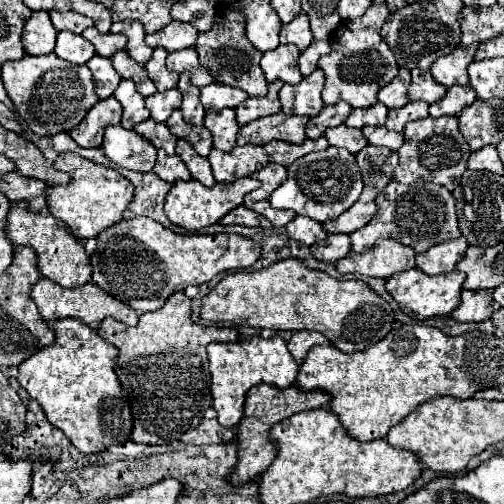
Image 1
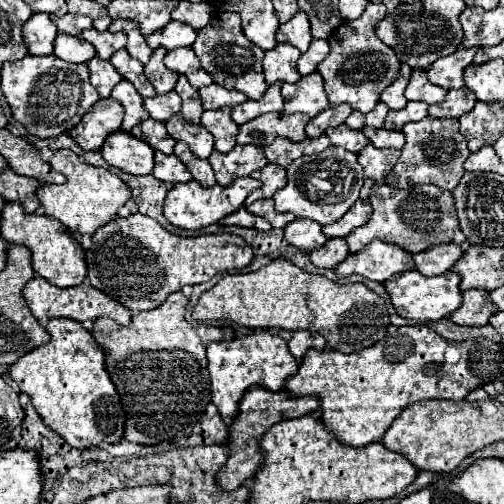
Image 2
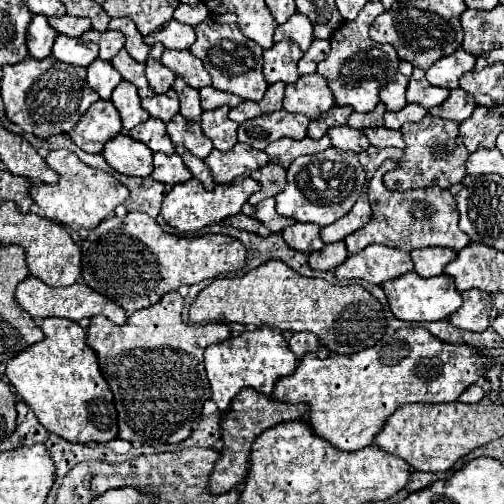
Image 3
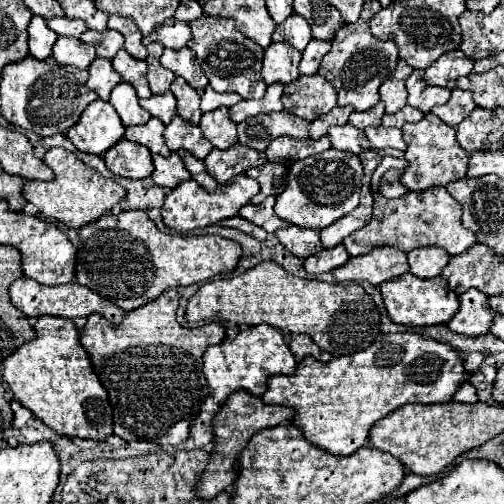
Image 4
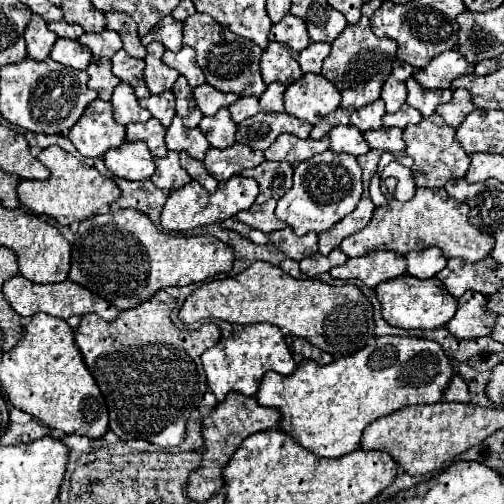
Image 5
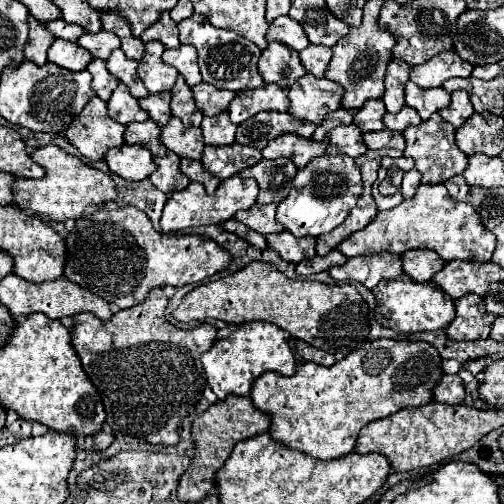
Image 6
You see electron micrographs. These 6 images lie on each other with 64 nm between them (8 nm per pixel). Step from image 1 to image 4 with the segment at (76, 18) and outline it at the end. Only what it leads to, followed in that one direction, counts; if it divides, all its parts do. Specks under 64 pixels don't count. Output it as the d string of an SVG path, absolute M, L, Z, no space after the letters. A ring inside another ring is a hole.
M56 18L56 20L48 20L48 26L58 34L58 36L74 36L78 38L82 32L86 32L86 24L82 20L68 20L64 18Z

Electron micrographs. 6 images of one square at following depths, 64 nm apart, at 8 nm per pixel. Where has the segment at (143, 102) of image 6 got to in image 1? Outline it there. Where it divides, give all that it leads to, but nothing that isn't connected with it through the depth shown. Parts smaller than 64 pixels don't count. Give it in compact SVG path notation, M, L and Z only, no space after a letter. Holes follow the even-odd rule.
M178 88L146 98L146 108L150 110L150 118L156 122L166 122L172 110L180 108L180 104L182 104L182 96Z

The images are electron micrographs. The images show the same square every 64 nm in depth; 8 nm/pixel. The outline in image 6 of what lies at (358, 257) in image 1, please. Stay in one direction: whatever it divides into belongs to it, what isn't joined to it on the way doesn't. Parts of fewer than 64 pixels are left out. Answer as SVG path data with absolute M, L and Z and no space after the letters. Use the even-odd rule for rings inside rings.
M378 252L360 258L348 258L342 266L332 266L328 274L338 280L356 280L368 290L376 288L380 280L392 280L402 274L402 260L392 252Z

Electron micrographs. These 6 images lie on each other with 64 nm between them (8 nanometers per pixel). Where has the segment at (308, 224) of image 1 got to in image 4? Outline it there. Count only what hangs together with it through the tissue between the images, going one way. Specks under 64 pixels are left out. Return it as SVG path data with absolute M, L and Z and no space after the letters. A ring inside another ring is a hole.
M288 226L284 230L276 230L274 236L280 240L280 244L288 252L292 252L298 258L308 258L308 256L312 256L312 254L322 250L318 232L304 232L302 228Z

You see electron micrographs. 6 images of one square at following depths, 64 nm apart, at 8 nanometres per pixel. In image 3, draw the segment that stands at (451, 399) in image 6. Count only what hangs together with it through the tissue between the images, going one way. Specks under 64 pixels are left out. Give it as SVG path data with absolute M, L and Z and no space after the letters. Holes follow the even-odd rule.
M472 384L470 388L466 388L462 394L460 394L460 398L458 400L462 400L462 402L478 402L480 398L484 398L484 390L480 388L480 386L476 386L476 384Z

